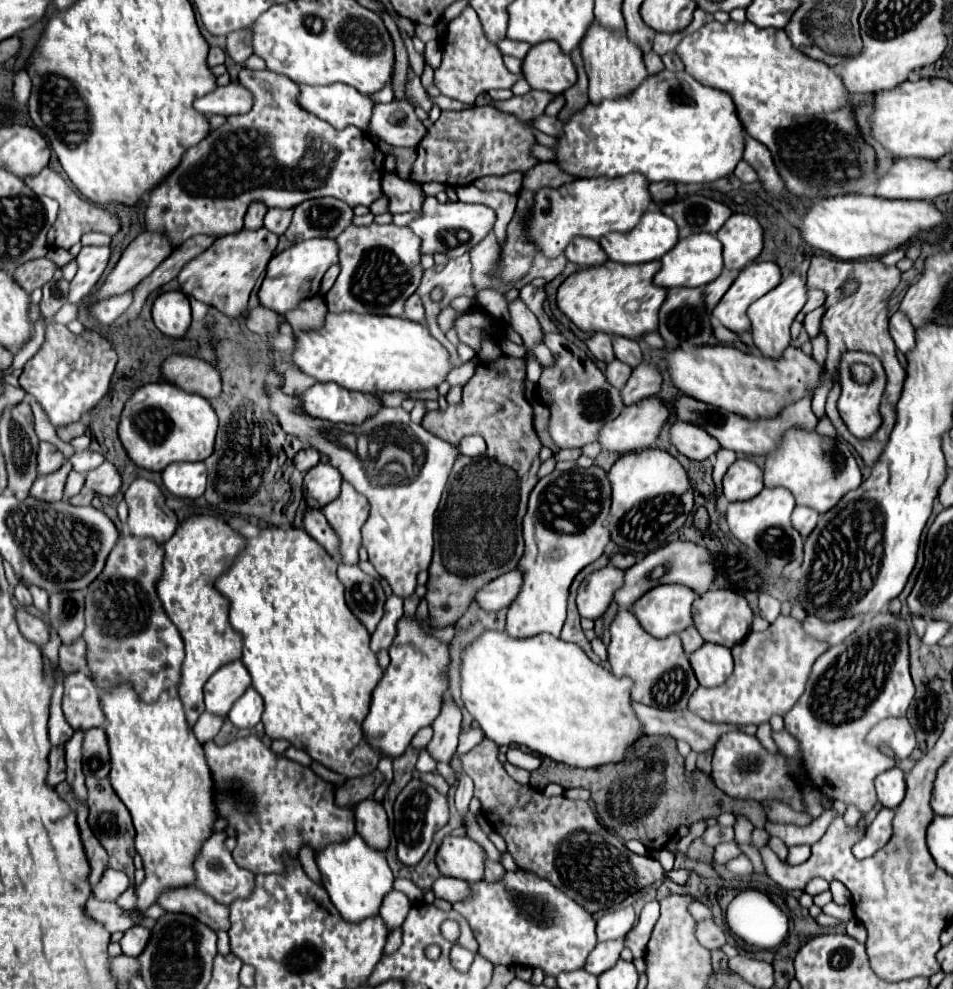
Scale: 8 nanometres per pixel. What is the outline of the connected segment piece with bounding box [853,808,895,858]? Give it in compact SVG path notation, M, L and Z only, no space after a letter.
M889 808L879 810L879 814L875 816L875 820L867 828L865 840L861 840L853 848L853 854L857 858L869 858L869 856L873 856L877 850L881 850L889 842L891 834L893 834L893 826L891 826L893 816L895 816L895 812L889 810Z

